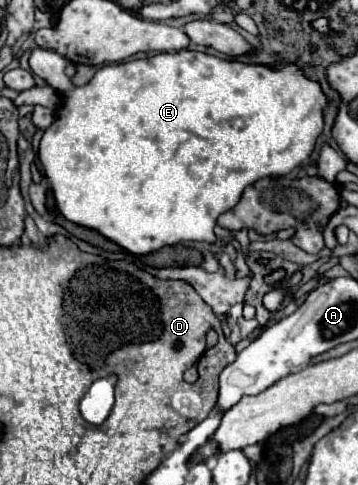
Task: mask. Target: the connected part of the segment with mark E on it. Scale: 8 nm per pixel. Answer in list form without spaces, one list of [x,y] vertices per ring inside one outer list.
[[[32,49],[30,53],[30,69],[34,75],[42,77],[58,95],[62,97],[60,107],[56,109],[56,119],[54,123],[44,131],[40,147],[38,147],[38,159],[44,167],[44,179],[48,183],[48,189],[52,191],[58,211],[72,223],[88,227],[110,239],[112,243],[120,245],[132,255],[144,257],[150,255],[164,245],[178,245],[182,241],[206,241],[206,243],[222,243],[214,235],[214,225],[216,219],[224,213],[230,211],[238,201],[242,191],[256,183],[256,179],[262,177],[272,177],[272,175],[288,175],[292,169],[296,169],[300,163],[304,163],[316,143],[316,137],[322,133],[324,127],[324,117],[322,117],[322,107],[326,105],[326,97],[320,91],[320,85],[316,81],[306,79],[296,65],[282,65],[282,67],[264,67],[264,65],[244,65],[236,61],[224,61],[200,51],[174,51],[174,53],[160,53],[148,59],[134,59],[134,61],[124,61],[124,63],[114,63],[114,65],[104,65],[100,67],[94,77],[86,85],[72,85],[70,77],[65,73],[68,60],[62,55],[50,49]]]

